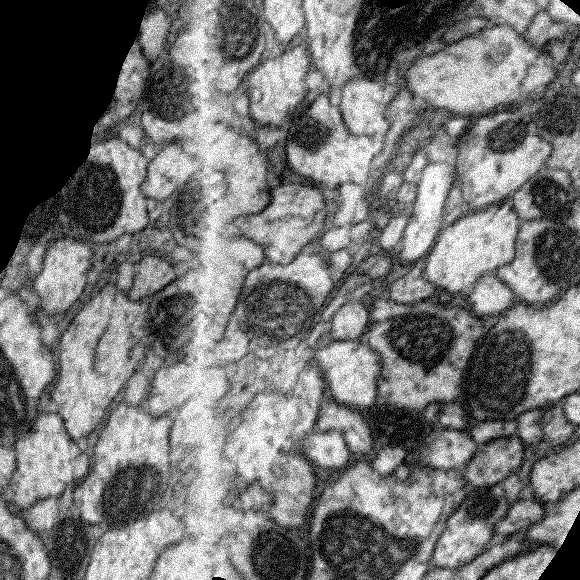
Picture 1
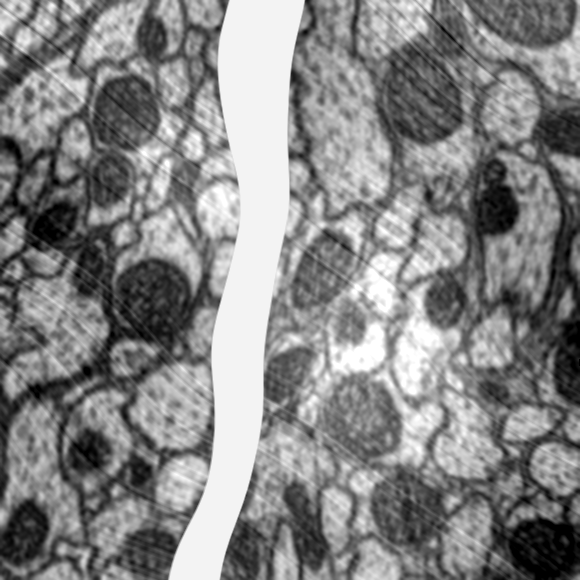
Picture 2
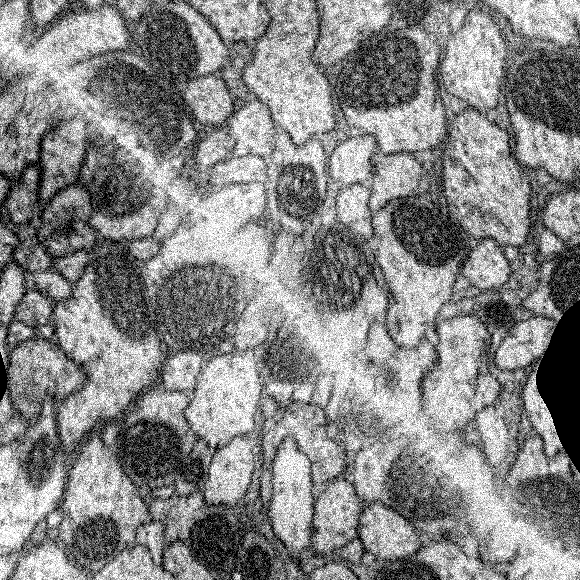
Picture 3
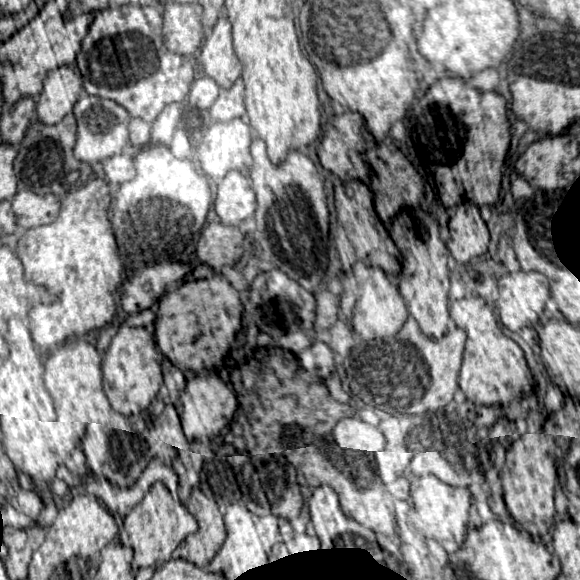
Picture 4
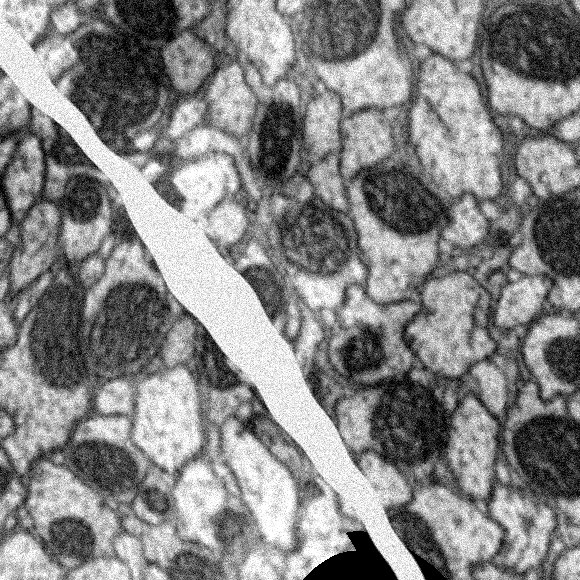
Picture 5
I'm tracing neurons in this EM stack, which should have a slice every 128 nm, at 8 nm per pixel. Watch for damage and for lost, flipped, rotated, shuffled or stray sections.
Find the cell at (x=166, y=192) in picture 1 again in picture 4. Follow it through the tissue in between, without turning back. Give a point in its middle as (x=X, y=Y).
(x=521, y=296)

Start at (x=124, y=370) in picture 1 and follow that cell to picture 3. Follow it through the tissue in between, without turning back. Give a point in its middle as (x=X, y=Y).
(x=487, y=189)

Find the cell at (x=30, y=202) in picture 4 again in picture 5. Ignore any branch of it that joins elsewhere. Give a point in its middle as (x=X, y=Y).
(x=25, y=302)

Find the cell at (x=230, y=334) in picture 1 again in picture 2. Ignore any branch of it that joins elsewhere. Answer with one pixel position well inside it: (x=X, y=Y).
(x=384, y=267)

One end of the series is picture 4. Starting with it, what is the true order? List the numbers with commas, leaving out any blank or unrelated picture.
4, 2, 3, 5, 1

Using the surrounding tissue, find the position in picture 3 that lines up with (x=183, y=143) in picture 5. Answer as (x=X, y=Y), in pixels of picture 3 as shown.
(x=202, y=178)

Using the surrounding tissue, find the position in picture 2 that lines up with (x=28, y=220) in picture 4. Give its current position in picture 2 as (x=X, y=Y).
(x=35, y=268)

